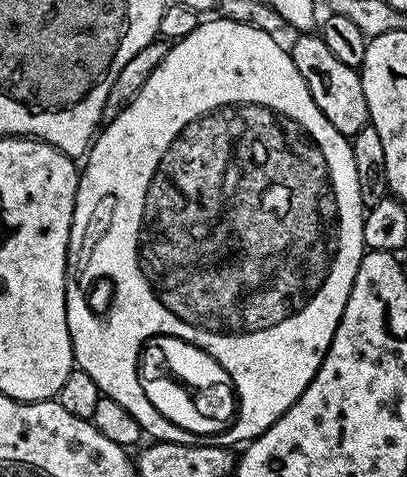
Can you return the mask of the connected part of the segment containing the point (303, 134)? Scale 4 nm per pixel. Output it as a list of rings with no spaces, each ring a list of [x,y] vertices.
[[[202,20],[186,37],[174,40],[133,102],[114,121],[108,122],[90,145],[83,161],[85,169],[83,165],[77,179],[69,254],[65,264],[65,306],[76,368],[87,371],[102,394],[115,399],[115,403],[127,410],[135,418],[135,423],[139,423],[142,434],[149,436],[150,433],[154,442],[192,445],[190,436],[178,432],[175,423],[154,412],[146,396],[142,396],[137,378],[138,342],[149,335],[162,333],[179,336],[203,351],[216,354],[225,366],[231,367],[243,402],[238,422],[227,435],[219,438],[218,444],[237,447],[237,444],[248,443],[270,429],[301,398],[319,371],[321,360],[327,355],[339,327],[343,307],[351,295],[355,271],[359,271],[359,263],[367,252],[364,243],[366,214],[359,195],[359,175],[355,175],[350,138],[335,131],[335,127],[327,123],[327,115],[315,107],[315,99],[311,99],[311,91],[303,75],[299,75],[290,50],[286,46],[284,49],[272,33],[264,33],[243,23],[216,20]]]

